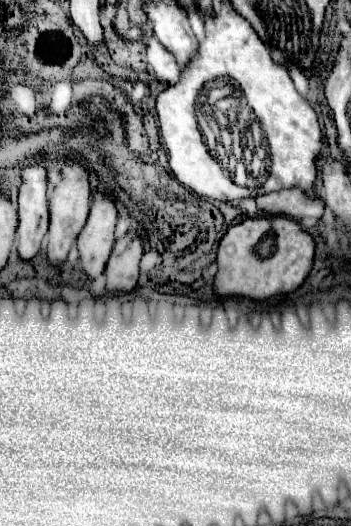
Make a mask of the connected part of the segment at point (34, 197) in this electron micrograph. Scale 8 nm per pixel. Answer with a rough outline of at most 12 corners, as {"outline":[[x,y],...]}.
{"outline":[[22,170],[16,250],[40,252],[46,230],[46,170]]}

